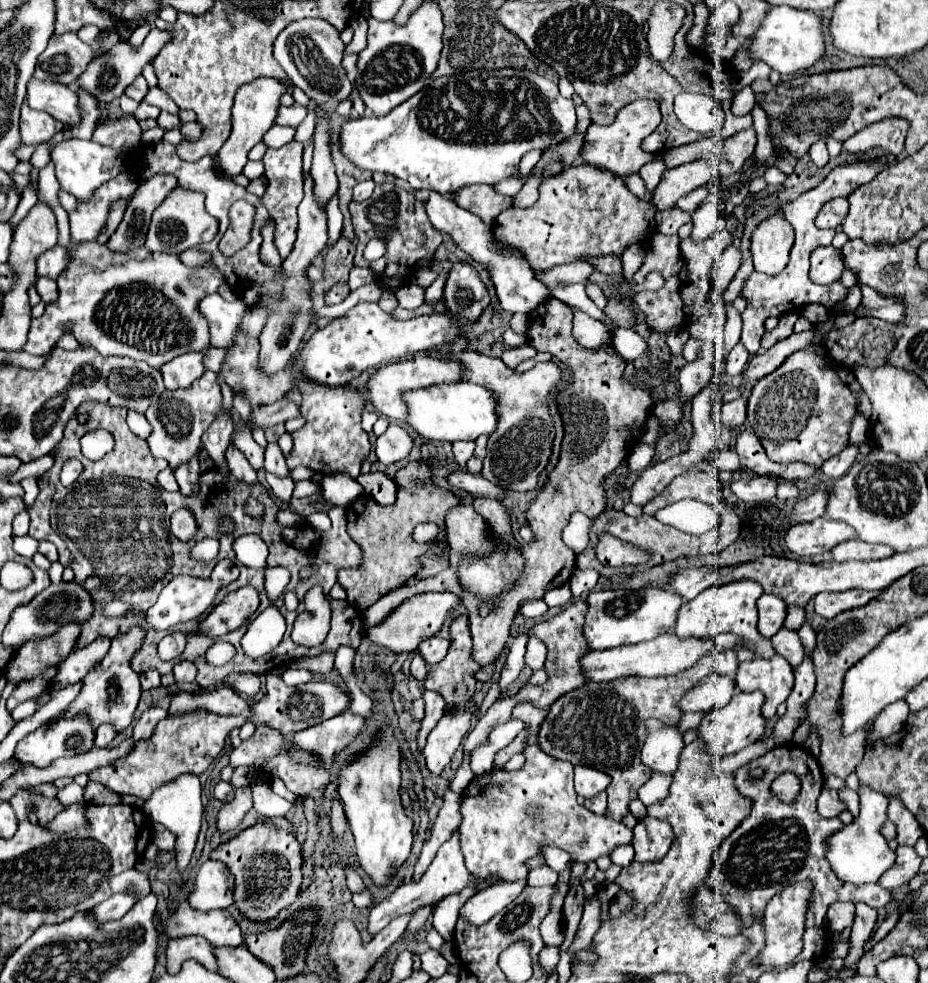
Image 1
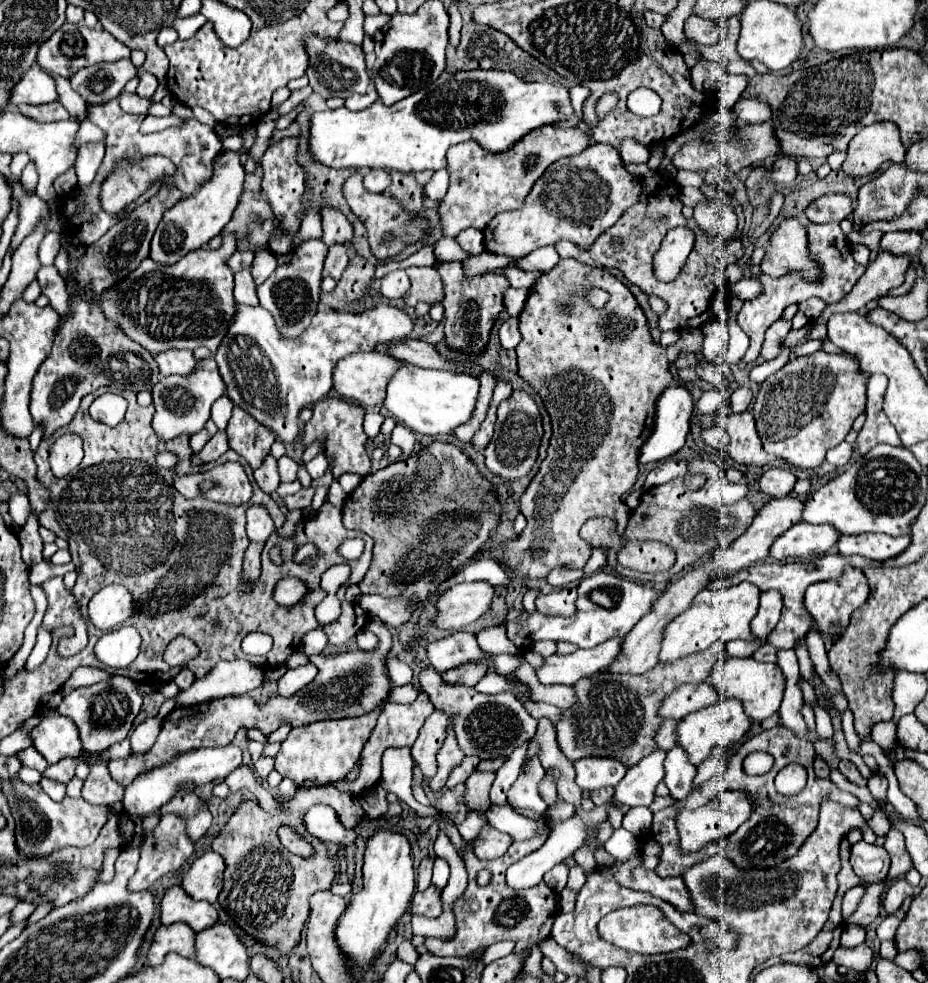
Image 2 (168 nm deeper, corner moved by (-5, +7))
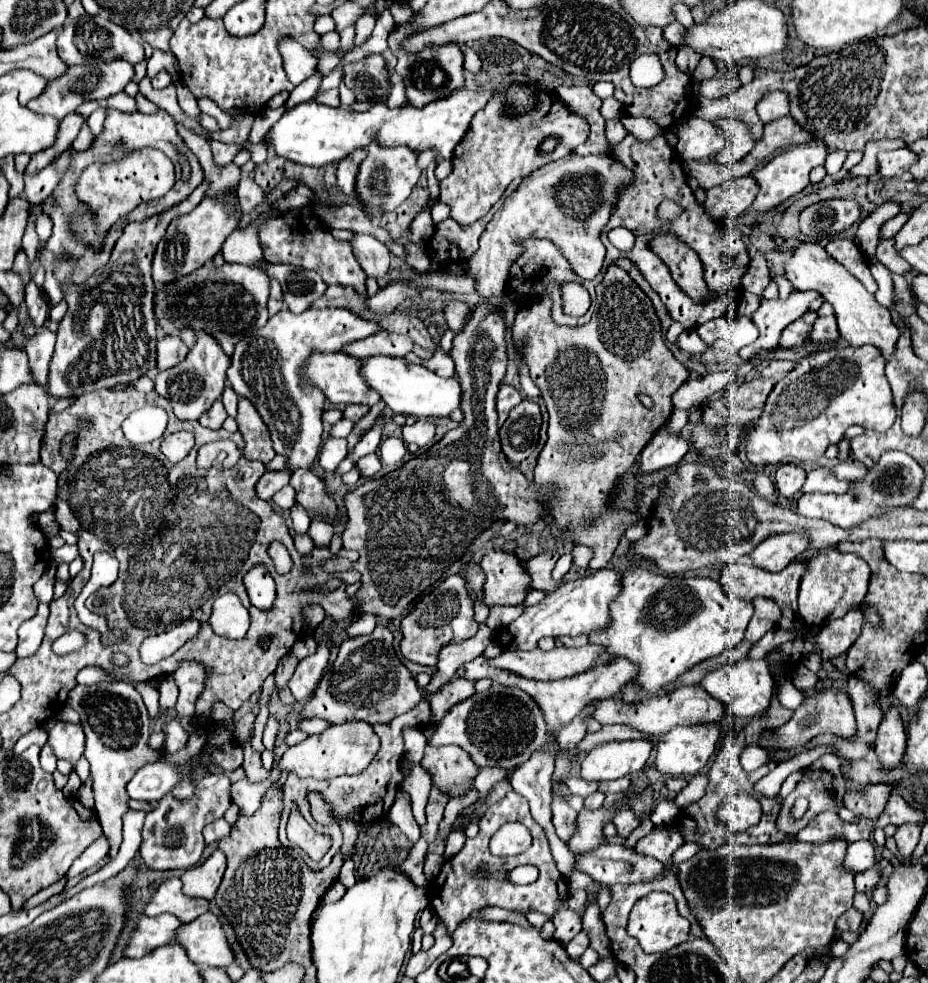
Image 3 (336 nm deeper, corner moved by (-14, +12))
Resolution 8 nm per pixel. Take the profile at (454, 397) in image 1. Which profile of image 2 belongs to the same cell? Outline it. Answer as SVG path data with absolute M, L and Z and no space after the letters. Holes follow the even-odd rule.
M403 364L387 384L383 406L389 416L395 416L413 432L427 436L451 434L459 424L465 424L471 418L477 402L477 392L479 380L473 376Z

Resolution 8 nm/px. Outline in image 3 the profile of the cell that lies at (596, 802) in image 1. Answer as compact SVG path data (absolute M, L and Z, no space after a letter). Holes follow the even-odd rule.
M622 777L622 779L614 779L614 781L602 781L600 783L600 791L602 793L624 793L630 787L630 777Z

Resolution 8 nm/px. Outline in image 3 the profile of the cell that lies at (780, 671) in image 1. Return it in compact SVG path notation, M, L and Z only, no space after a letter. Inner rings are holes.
M742 659L740 663L726 664L712 673L708 673L700 685L710 695L720 699L736 717L754 717L754 715L762 715L770 707L776 681L768 669L766 659L760 659L760 661Z

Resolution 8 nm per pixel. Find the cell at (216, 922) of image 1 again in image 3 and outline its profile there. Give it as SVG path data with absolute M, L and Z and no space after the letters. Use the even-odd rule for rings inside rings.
M168 879L158 887L152 895L152 901L146 907L148 917L156 917L160 913L172 913L182 923L190 923L192 919L204 915L210 911L208 899L194 899L182 893L182 881L180 879Z

